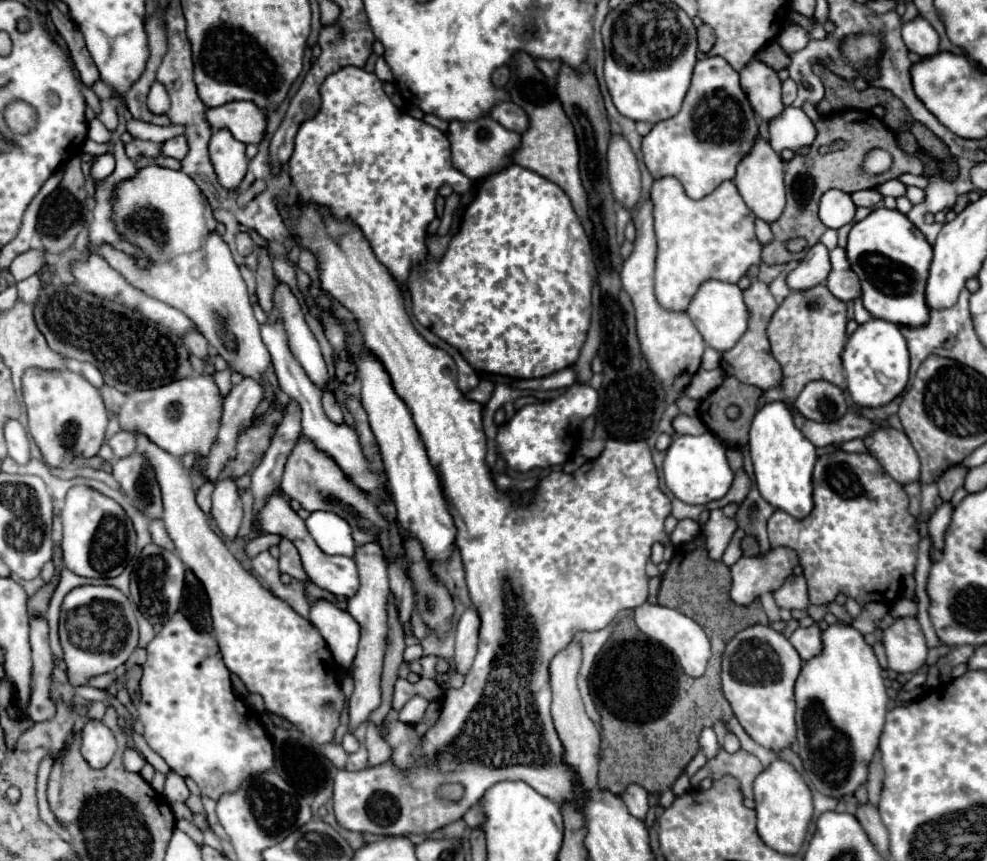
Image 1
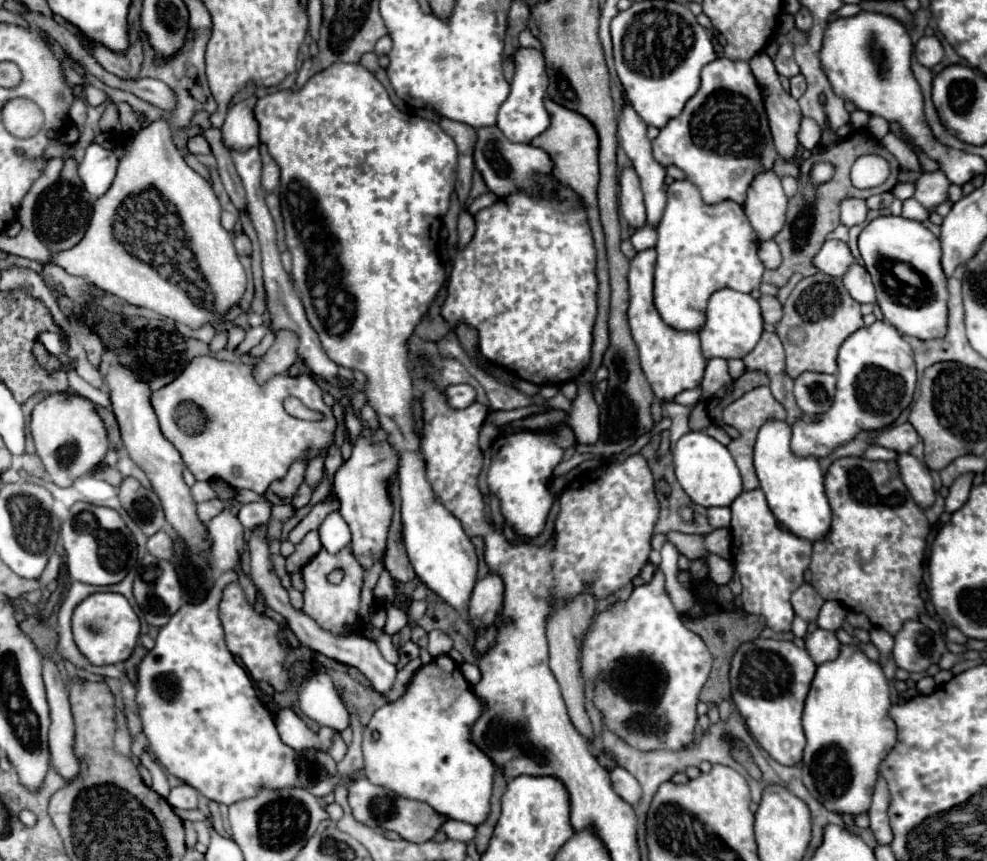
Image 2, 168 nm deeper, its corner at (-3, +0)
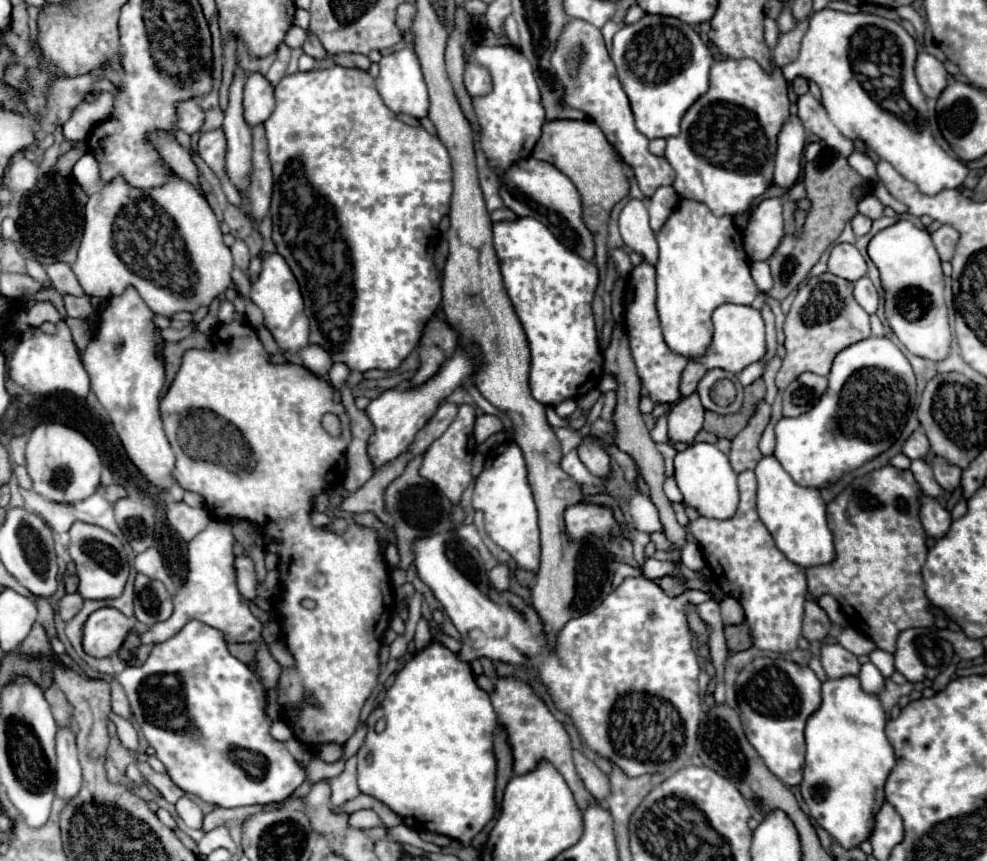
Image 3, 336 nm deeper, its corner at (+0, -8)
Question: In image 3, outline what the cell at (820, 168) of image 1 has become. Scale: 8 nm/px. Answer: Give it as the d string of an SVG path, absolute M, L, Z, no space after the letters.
M837 157L825 171L817 171L815 167L805 169L805 189L807 197L811 199L813 207L805 219L805 227L801 237L797 235L787 235L777 251L769 259L771 275L773 275L773 289L769 295L777 301L783 301L813 269L813 265L821 259L821 255L833 245L833 241L839 239L839 235L845 229L845 223L857 215L857 203L851 199L851 191L855 187L861 187L863 191L869 191L869 183L849 167L845 157Z

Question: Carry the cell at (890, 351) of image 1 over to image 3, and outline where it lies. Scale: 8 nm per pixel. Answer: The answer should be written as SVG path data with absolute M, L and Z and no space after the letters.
M887 337L863 339L855 345L849 345L835 357L829 373L827 393L823 393L815 407L799 417L783 417L777 421L777 443L773 455L797 485L811 489L829 487L845 473L859 469L863 463L875 459L893 445L893 441L899 437L899 427L903 431L907 423L911 401L915 401L915 375L901 349Z

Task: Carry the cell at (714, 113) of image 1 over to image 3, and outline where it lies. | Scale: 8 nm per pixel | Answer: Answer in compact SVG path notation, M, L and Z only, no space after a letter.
M717 59L711 65L709 91L689 107L681 121L681 133L667 139L665 157L677 173L673 187L679 197L705 203L717 217L747 213L753 201L773 185L777 135L789 119L789 105L787 81L781 69L765 73L753 59Z

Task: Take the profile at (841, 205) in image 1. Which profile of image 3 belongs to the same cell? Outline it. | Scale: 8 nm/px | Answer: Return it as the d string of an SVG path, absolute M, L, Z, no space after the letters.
M857 213L857 215L851 219L851 225L853 225L853 231L855 231L857 237L867 235L867 233L871 231L871 223L873 223L873 221L871 221L869 217L861 215L861 213Z

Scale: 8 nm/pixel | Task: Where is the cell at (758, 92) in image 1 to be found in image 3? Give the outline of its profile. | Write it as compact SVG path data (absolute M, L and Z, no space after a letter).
M789 117L779 133L775 159L775 185L791 189L801 173L801 155L805 149L805 129L799 117Z

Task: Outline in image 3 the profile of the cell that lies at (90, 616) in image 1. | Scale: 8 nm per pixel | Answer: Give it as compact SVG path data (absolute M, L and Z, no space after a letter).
M103 607L85 623L83 647L93 657L109 657L115 653L131 631L131 619L127 619L121 611Z

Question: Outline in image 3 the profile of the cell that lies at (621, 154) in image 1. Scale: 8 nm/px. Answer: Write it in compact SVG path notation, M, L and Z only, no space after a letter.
M631 199L619 217L619 231L623 237L623 243L639 253L647 263L655 265L659 259L657 239L655 233L649 227L649 215L647 205L639 199Z

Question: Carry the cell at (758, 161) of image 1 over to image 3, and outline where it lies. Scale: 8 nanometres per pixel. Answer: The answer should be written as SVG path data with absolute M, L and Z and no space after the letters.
M773 197L773 199L763 199L757 209L751 213L749 217L749 225L747 225L747 237L743 231L743 239L745 239L745 251L749 255L751 261L767 261L771 257L771 253L775 253L775 249L779 247L779 241L783 239L783 197Z

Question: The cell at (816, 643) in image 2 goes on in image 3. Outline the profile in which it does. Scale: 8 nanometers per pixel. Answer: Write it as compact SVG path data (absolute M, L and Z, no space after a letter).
M823 645L821 647L821 663L825 673L831 677L847 677L847 675L859 675L861 663L857 657L843 649L841 645Z

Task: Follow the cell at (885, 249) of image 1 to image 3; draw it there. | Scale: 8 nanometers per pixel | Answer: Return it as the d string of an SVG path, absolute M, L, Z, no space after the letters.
M907 219L879 231L869 243L869 257L881 273L885 289L885 317L899 341L919 357L943 361L951 349L951 329L943 299L943 271L937 249L925 229L917 229Z

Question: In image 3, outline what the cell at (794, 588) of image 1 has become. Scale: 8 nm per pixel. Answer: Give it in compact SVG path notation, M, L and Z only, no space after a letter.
M817 601L805 603L805 619L803 619L803 637L807 641L823 641L829 635L831 619L817 605Z

